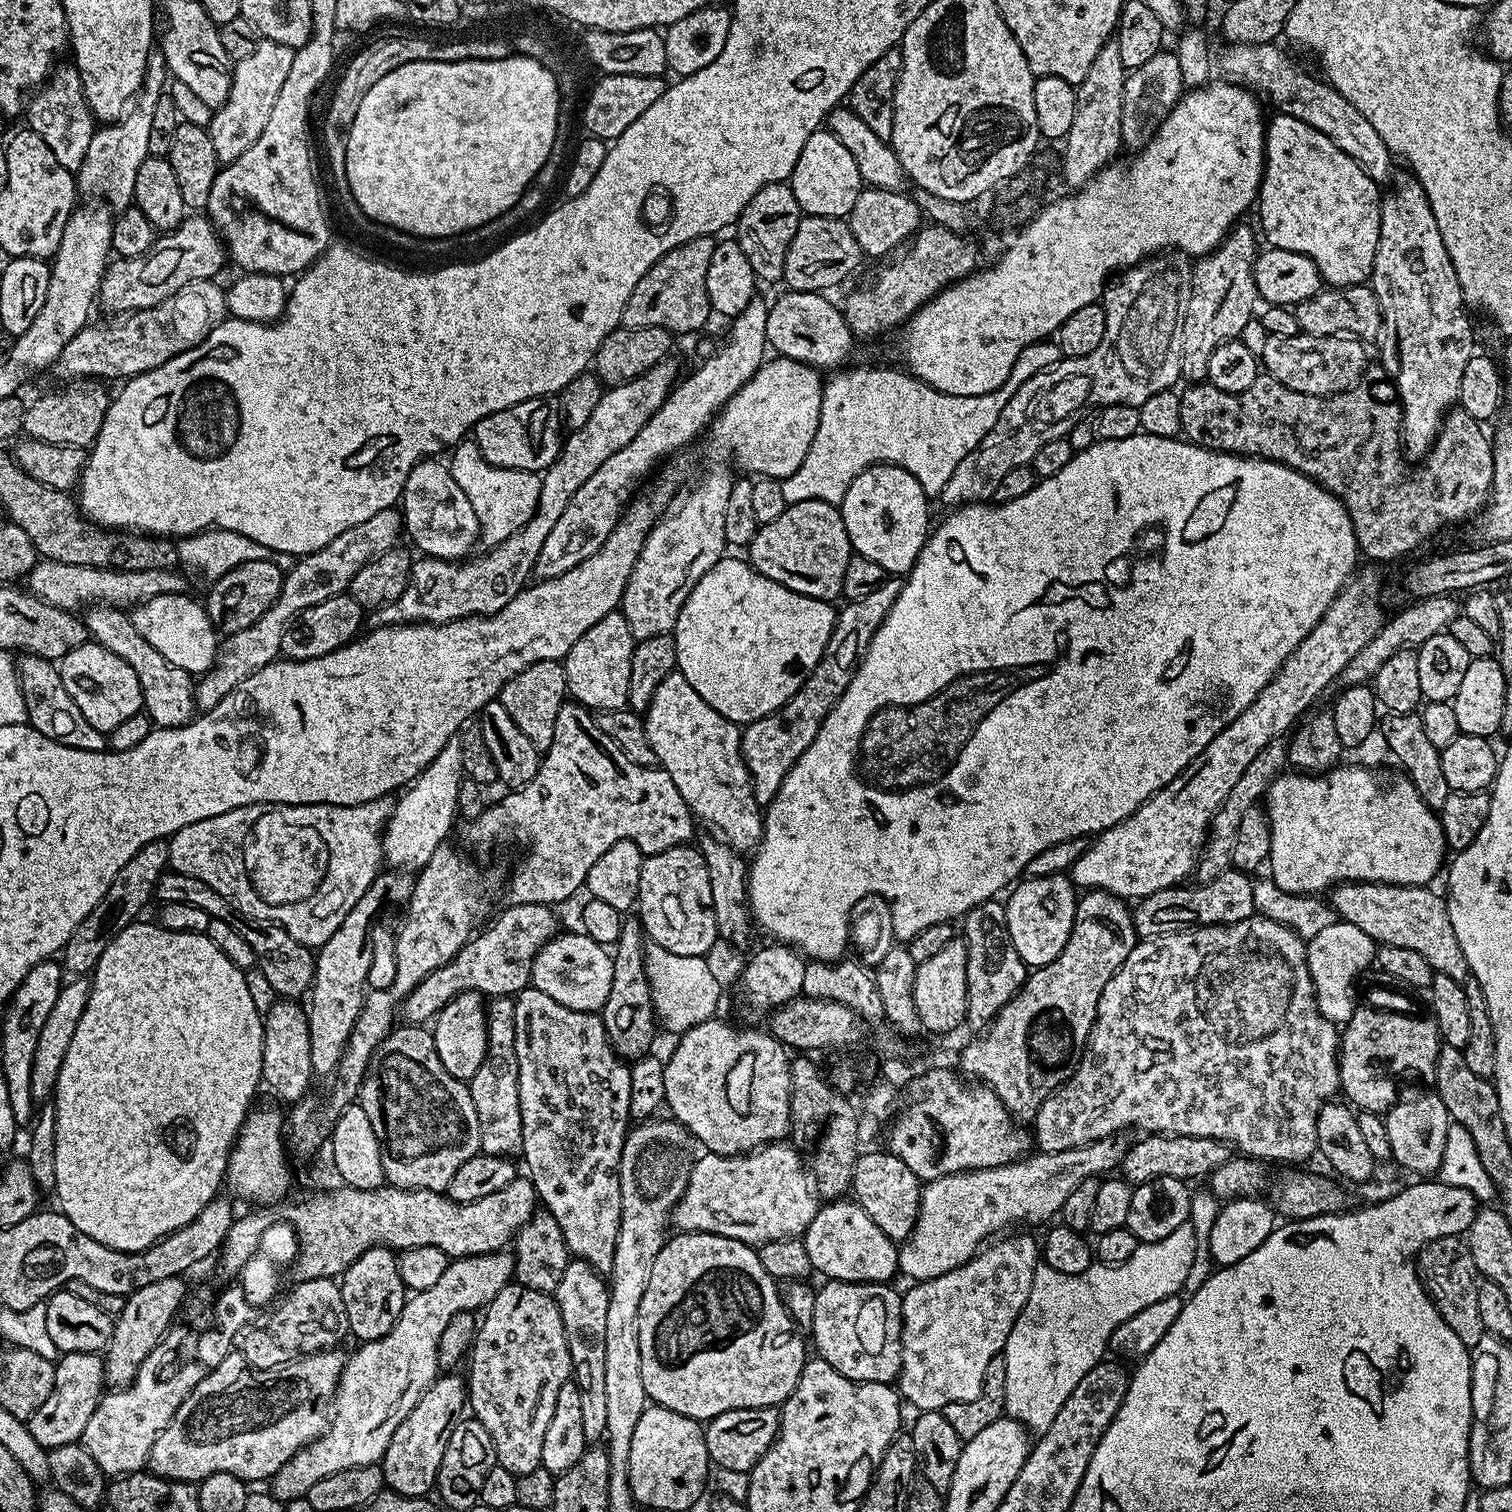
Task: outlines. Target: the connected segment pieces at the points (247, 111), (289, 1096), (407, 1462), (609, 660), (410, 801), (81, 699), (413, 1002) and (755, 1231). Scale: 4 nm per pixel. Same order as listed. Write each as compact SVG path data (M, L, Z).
M261 39L254 54L235 61L230 94L222 107L213 111L212 120L207 126L210 142L214 142L214 154L218 154L221 165L232 164L242 158L242 154L246 154L246 150L258 142L274 110L278 90L282 90L282 82L286 82L286 74L290 74L290 66L294 66L294 50L265 39Z
M288 998L281 999L278 1003L275 1004L275 1006L271 1008L271 1010L263 1013L262 1016L264 1022L264 1057L262 1058L262 1084L265 1089L268 1087L269 1090L272 1091L278 1099L285 1100L285 1102L288 1103L288 1106L295 1105L297 1102L305 1099L305 1097L309 1095L308 1087L311 1086L312 1082L314 1083L314 1075L311 1068L310 1030L308 1029L308 1014L303 1007L300 1009L296 1004L299 1003L293 1002Z
M440 1374L435 1382L418 1398L418 1406L406 1414L402 1426L394 1430L394 1438L390 1438L390 1446L386 1446L386 1454L382 1461L384 1482L391 1491L400 1496L429 1495L436 1486L438 1470L442 1466L442 1454L446 1454L446 1442L450 1442L450 1434L456 1423L466 1412L468 1389L466 1380L460 1374Z
M623 611L606 614L602 622L590 626L590 630L586 630L586 634L582 634L578 642L574 642L562 661L568 683L568 696L575 703L583 704L585 708L597 713L625 707L630 690L630 662L635 648L636 641L632 638L632 631Z
M453 738L418 774L411 784L399 793L392 805L392 813L384 829L384 860L396 870L419 870L430 862L434 850L449 839L448 831L452 823L458 820L458 790L460 783L466 779L462 766L462 750L459 739Z
M86 642L70 650L60 659L58 667L62 686L66 686L66 694L74 698L86 722L90 722L90 726L100 732L110 733L114 726L142 711L144 699L138 686L138 674L134 674L134 670L130 670L130 666L126 666L126 662L118 658L118 654L110 654L110 650L106 650L101 644Z
M538 903L511 904L504 908L498 916L493 915L487 921L488 928L481 927L465 942L449 964L434 970L410 990L402 1005L403 1019L405 1016L409 1025L427 1025L463 992L481 992L486 998L512 998L529 987L534 958L542 946L558 934L555 911L549 905Z
M777 1142L739 1156L699 1157L671 1219L680 1232L709 1232L759 1246L767 1240L803 1237L817 1207L818 1197L801 1153L791 1143Z

